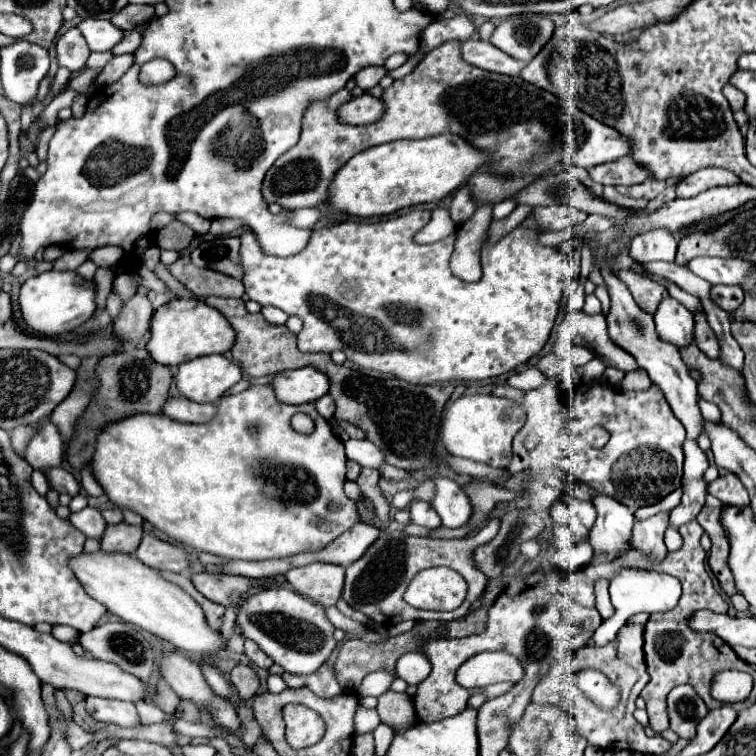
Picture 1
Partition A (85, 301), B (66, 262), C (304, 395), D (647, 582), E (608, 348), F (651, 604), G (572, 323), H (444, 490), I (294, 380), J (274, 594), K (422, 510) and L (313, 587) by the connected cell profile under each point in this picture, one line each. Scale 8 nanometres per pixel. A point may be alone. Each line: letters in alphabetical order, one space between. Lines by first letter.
A
B
C I
D F
E G
H
J
K
L

